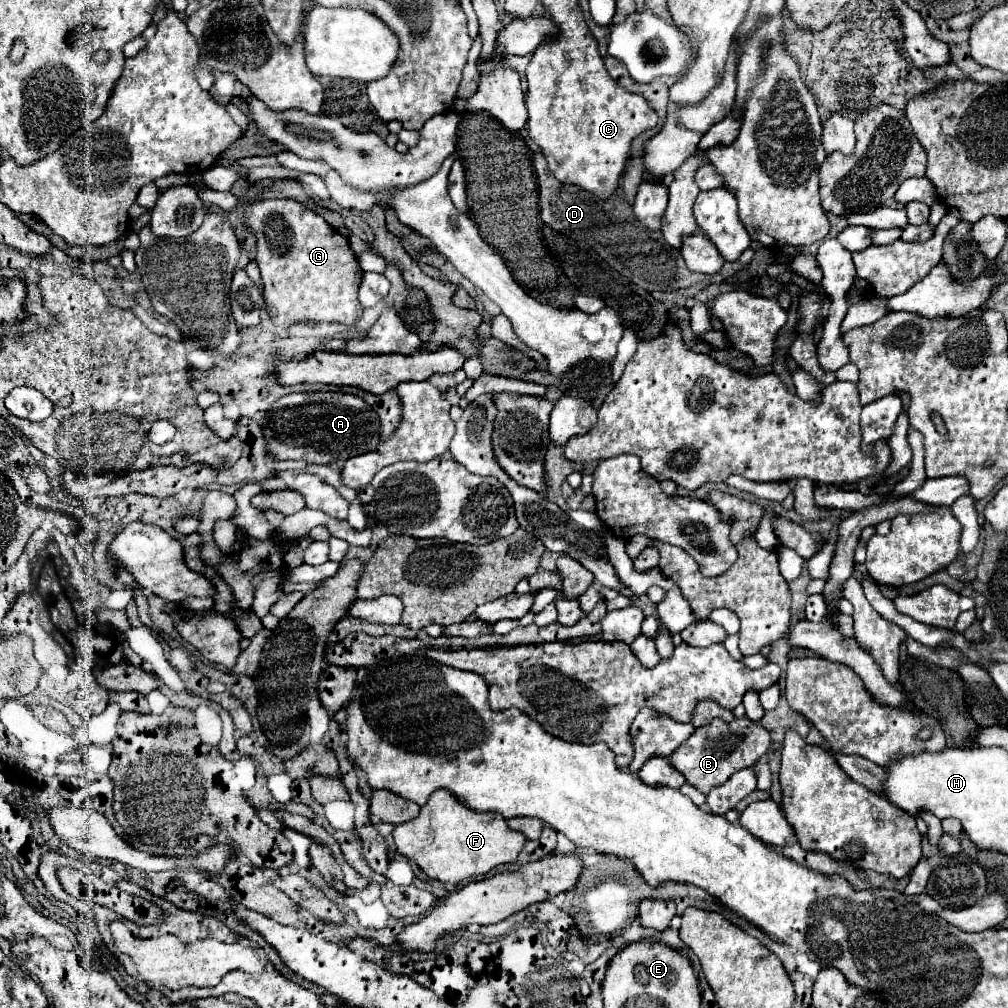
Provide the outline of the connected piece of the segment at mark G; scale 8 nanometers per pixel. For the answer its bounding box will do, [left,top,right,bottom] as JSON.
[198,189,362,325]

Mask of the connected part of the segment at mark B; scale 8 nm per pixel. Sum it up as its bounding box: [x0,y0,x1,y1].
[668,717,770,795]

